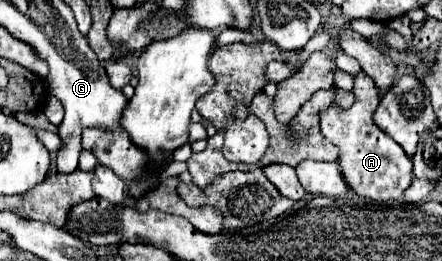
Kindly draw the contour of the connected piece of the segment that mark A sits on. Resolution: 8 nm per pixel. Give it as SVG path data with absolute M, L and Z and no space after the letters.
M358 73L354 77L352 93L356 95L356 101L350 109L330 107L322 111L320 115L322 135L326 135L326 139L330 139L336 147L340 147L338 163L342 167L342 175L346 175L346 181L358 195L370 197L374 201L398 199L414 179L412 159L372 121L372 115L380 103L380 93L372 83L372 79L364 73Z

